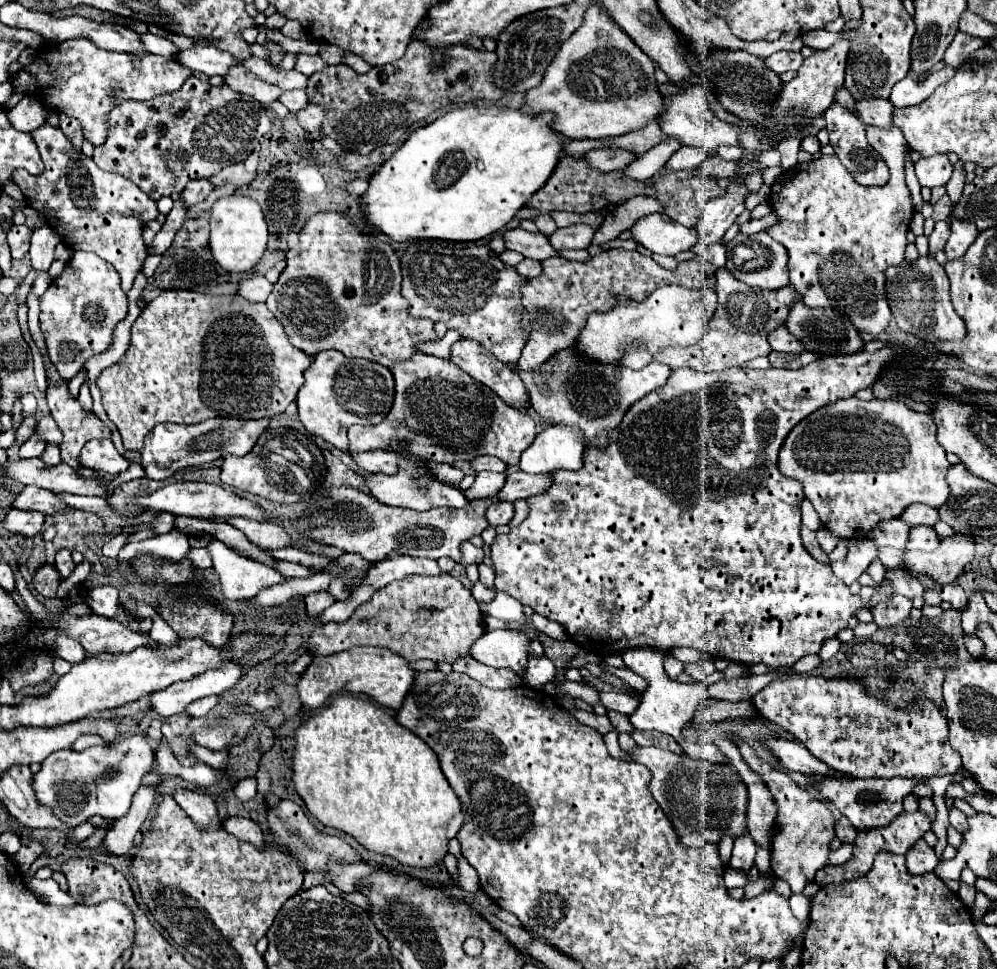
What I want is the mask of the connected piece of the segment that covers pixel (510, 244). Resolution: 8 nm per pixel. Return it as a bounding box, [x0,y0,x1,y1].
[503,228,557,262]

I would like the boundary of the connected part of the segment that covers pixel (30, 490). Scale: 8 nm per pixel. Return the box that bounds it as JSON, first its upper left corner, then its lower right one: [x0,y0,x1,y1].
[13,486,69,514]

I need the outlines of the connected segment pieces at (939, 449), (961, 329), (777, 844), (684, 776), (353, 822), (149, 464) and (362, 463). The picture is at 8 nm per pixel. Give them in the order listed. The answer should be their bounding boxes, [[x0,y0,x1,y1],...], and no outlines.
[[779,396,951,540],[885,254,965,340],[733,736,835,894],[631,748,747,848],[293,694,465,868],[141,418,269,480],[353,450,397,474]]

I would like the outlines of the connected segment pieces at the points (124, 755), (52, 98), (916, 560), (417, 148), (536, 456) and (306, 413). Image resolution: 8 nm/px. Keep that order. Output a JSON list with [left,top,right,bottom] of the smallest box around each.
[[33,734,155,826],[25,38,191,146],[903,534,975,584],[361,106,561,242],[519,426,583,474],[297,350,395,450]]

